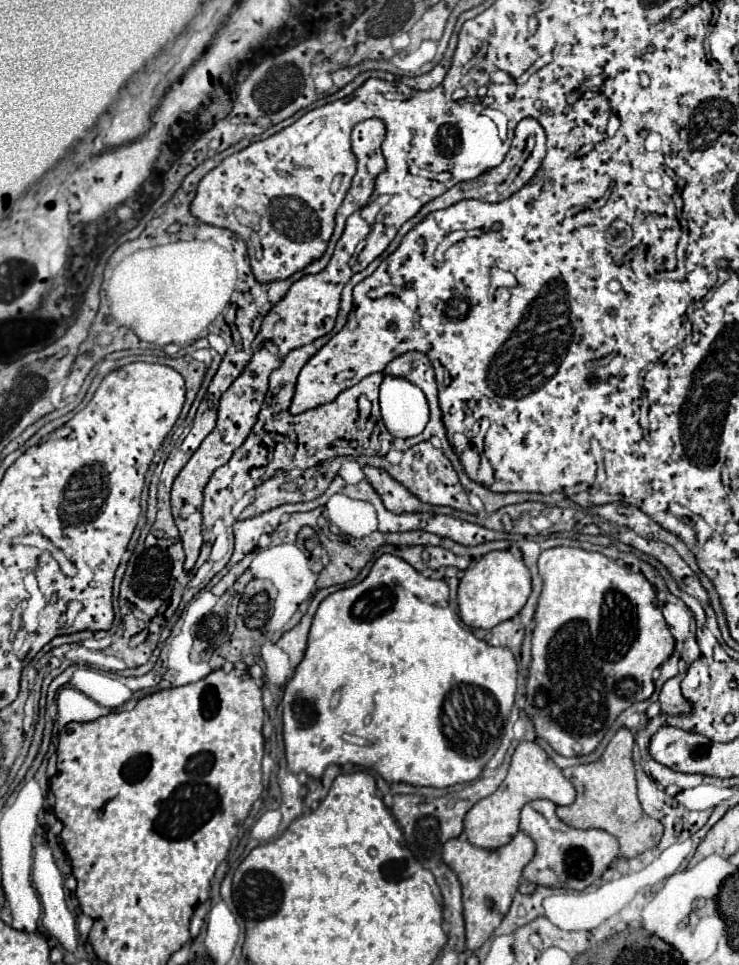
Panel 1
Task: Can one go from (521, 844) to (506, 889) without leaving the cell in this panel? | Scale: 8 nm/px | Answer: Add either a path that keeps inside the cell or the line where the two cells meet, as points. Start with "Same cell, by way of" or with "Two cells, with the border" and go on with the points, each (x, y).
Same cell, by way of (511, 867)

